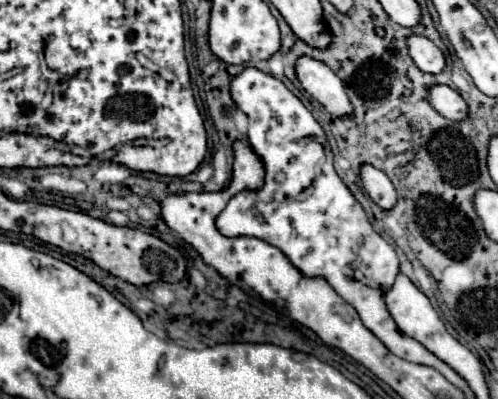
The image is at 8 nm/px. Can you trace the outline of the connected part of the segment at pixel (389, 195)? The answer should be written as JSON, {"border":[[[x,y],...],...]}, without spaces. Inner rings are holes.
{"border":[[[362,164],[360,178],[362,178],[364,190],[380,208],[388,210],[396,204],[396,190],[394,190],[390,178],[382,170],[374,168],[372,164]]]}

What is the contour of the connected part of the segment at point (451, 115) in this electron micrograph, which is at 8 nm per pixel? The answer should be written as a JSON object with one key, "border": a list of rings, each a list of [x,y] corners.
{"border":[[[444,84],[432,86],[428,98],[432,108],[438,110],[438,114],[442,114],[448,120],[462,120],[468,114],[468,106],[462,100],[462,96]]]}

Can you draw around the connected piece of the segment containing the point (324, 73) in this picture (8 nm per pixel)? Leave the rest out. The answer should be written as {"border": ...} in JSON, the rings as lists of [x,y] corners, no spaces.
{"border":[[[302,56],[296,62],[296,76],[302,88],[318,100],[332,116],[346,116],[352,112],[352,104],[346,96],[342,80],[324,64],[310,56]]]}

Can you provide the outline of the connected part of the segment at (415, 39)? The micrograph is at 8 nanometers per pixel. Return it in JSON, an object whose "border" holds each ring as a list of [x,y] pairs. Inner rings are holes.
{"border":[[[410,34],[410,38],[406,38],[406,46],[410,52],[410,58],[414,60],[414,64],[428,74],[438,74],[444,70],[444,54],[440,52],[438,46],[434,46],[432,40],[428,40],[426,36],[418,36],[418,34]]]}

